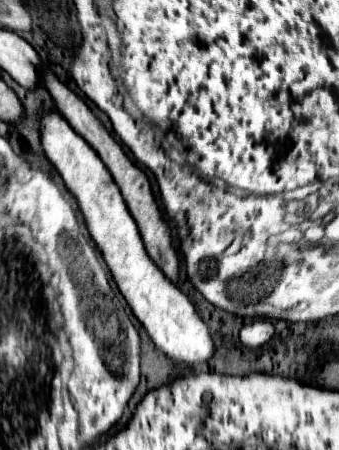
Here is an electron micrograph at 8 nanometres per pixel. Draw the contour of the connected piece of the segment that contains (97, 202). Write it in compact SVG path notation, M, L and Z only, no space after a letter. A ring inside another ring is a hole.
M45 113L41 119L41 139L49 161L63 177L67 189L75 195L87 229L99 247L121 295L127 299L135 317L147 329L155 345L169 357L181 363L201 363L213 355L213 339L207 325L197 315L193 303L149 261L139 229L119 193L111 173L93 151L93 147L73 131L73 127L55 113Z

